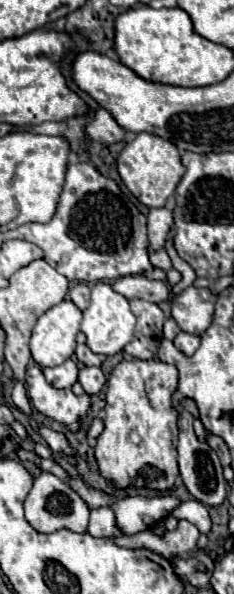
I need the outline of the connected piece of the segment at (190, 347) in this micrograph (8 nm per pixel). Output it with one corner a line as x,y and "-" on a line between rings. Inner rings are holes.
182,331
182,335
178,335
178,339
174,339
174,345
176,345
182,353
192,355
192,353
200,347
200,337
198,337
198,335
192,335
192,333

